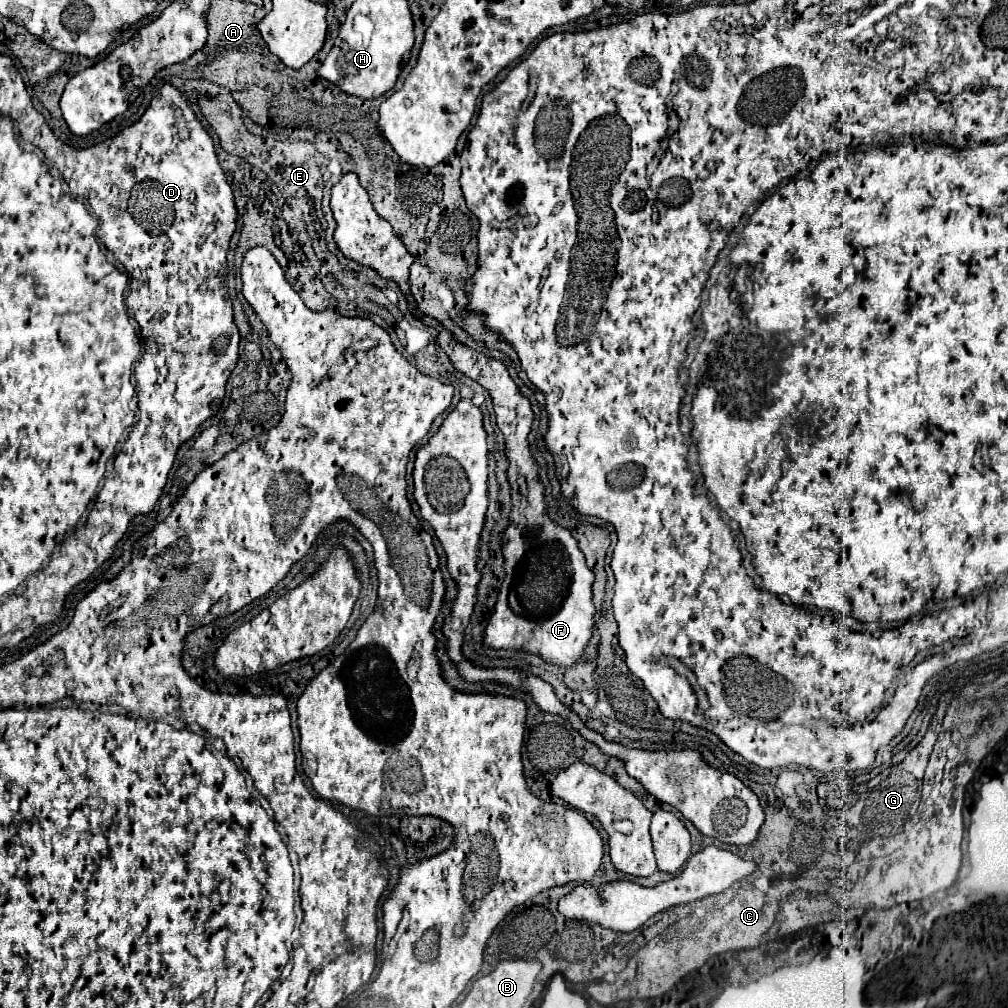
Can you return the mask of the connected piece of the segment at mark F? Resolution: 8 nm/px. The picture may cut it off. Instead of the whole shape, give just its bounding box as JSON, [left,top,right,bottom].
[436,327,594,667]

